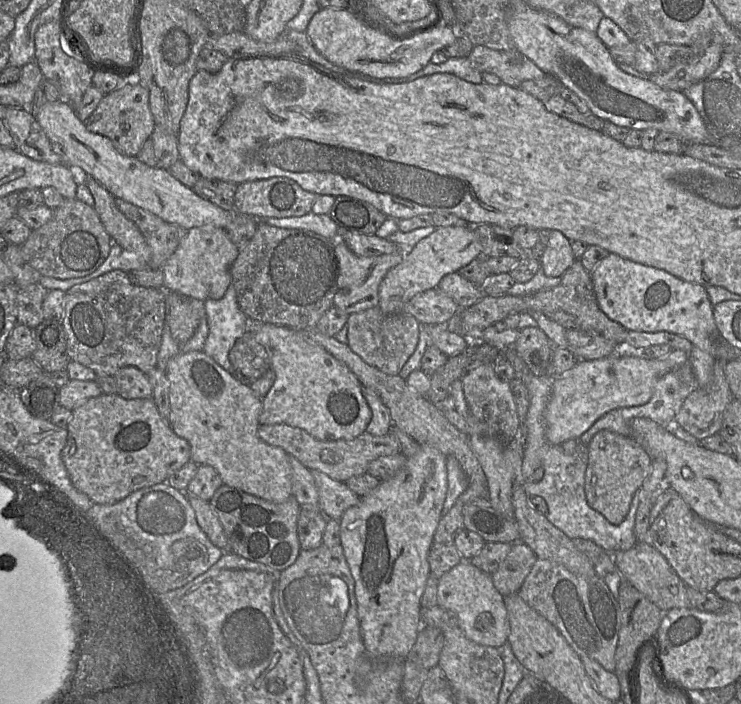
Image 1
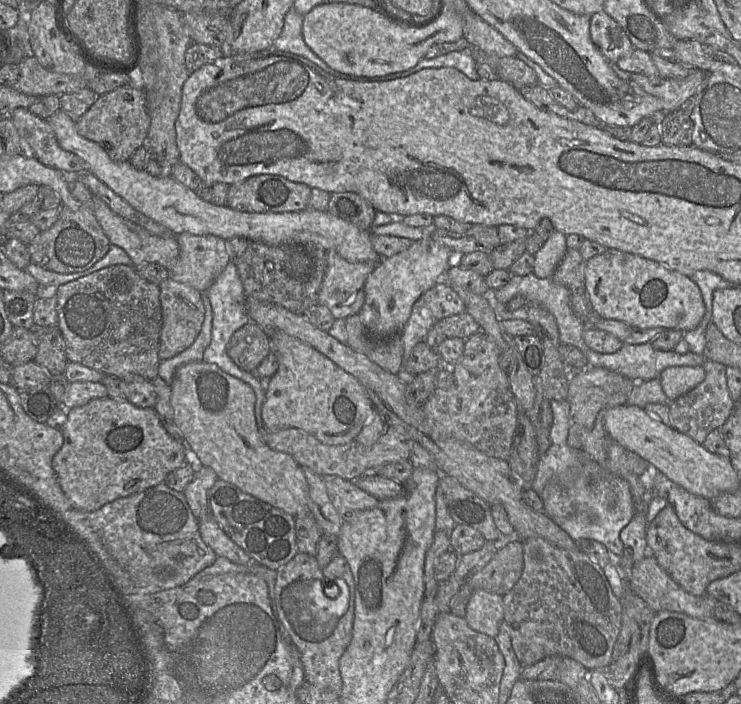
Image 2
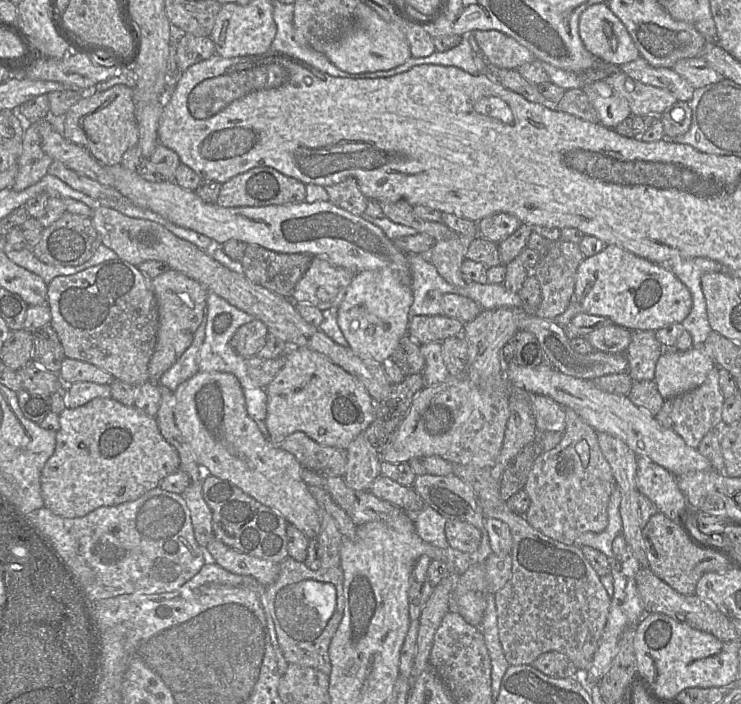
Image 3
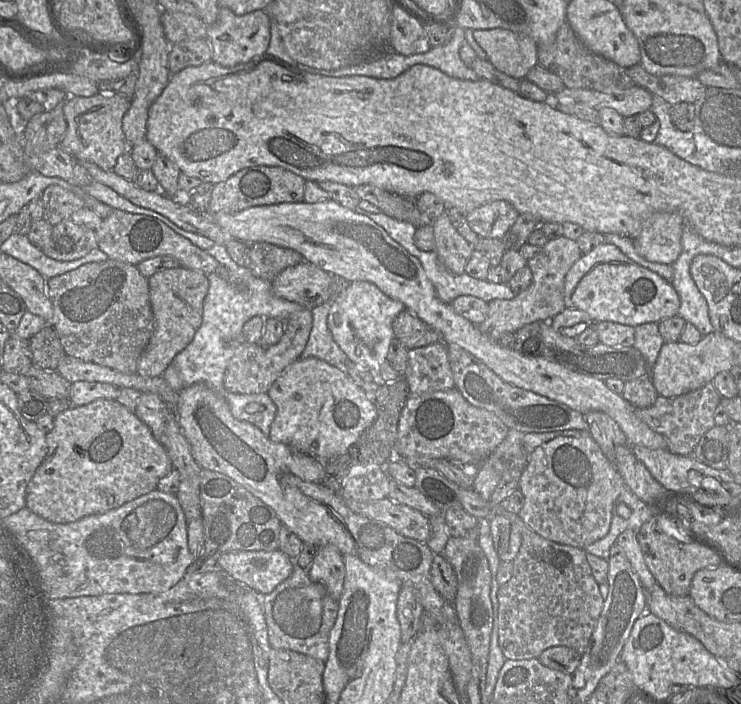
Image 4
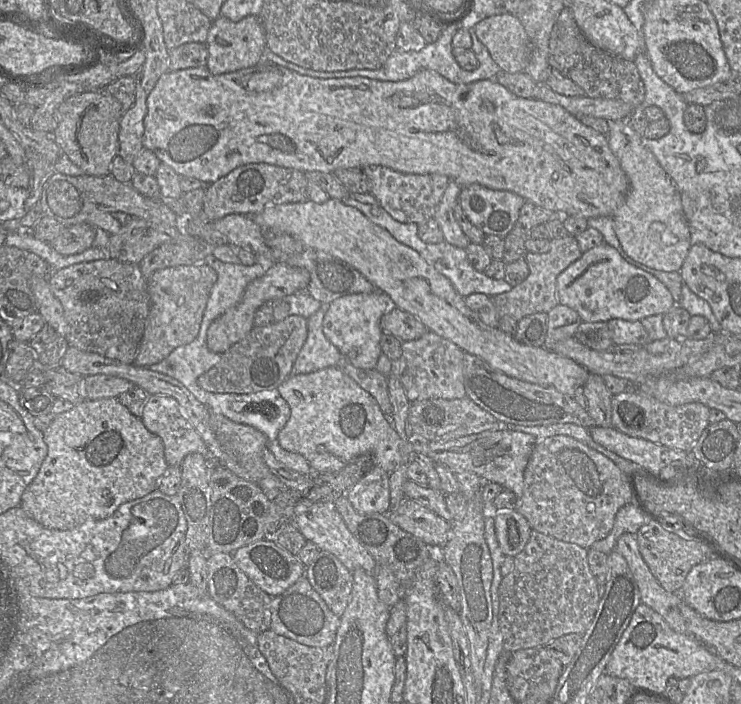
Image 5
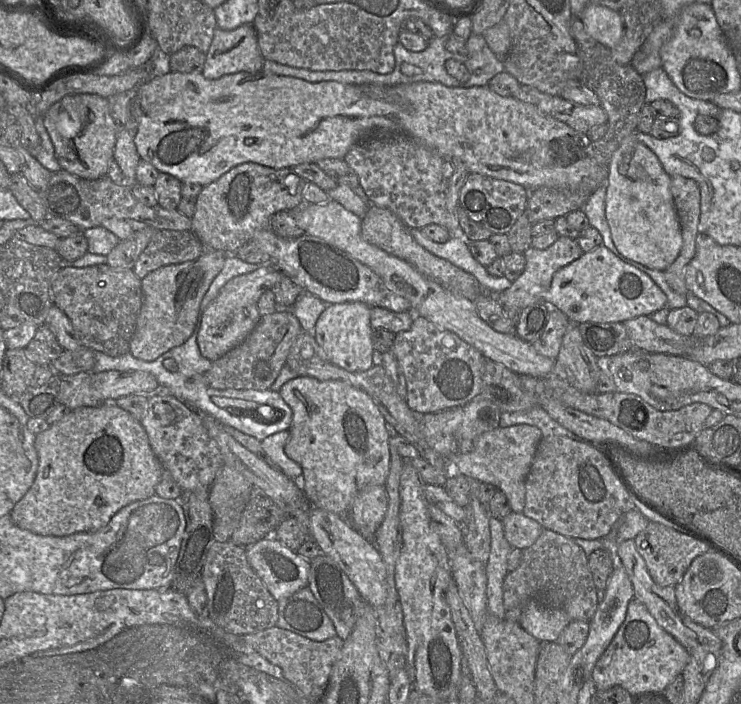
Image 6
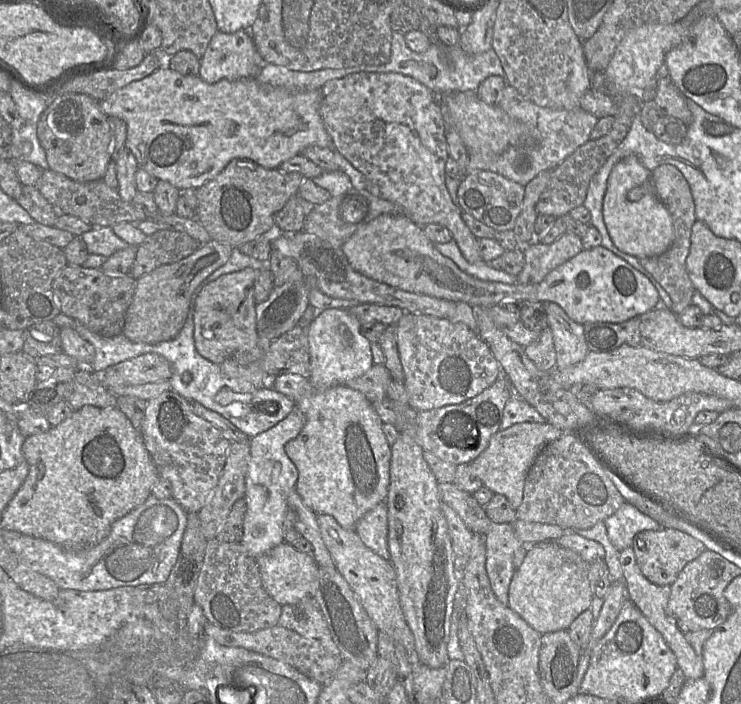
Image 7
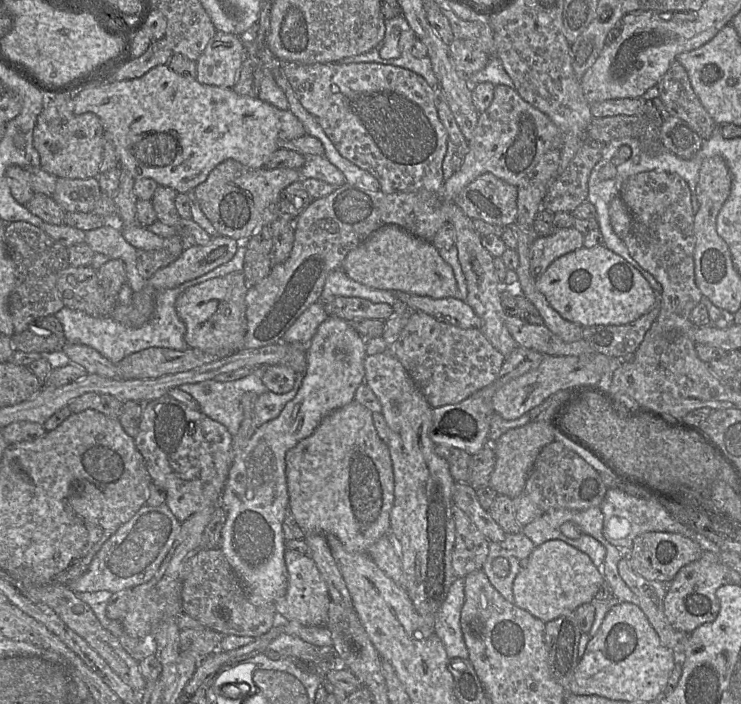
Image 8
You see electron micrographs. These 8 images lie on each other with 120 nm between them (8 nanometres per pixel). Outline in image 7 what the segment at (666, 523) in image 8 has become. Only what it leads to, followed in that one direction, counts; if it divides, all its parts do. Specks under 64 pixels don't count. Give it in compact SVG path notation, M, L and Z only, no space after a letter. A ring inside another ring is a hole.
M627 502L604 523L608 538L618 551L632 547L634 536L641 531L663 529L659 523Z

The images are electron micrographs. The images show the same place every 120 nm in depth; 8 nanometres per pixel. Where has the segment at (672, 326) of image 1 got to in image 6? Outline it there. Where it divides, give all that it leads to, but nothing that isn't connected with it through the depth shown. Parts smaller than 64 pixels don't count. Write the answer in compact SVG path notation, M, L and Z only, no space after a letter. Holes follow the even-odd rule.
M601 244L556 271L542 302L562 311L572 323L623 323L666 307L667 297L646 273L623 262Z

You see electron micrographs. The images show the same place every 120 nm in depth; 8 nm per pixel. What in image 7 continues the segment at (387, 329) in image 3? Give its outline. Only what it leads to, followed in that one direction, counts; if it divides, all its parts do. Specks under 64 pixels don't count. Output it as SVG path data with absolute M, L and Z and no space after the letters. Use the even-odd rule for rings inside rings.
M344 308L320 312L307 327L311 374L309 381L316 390L324 390L365 374L373 365L371 343L360 333L361 324Z

